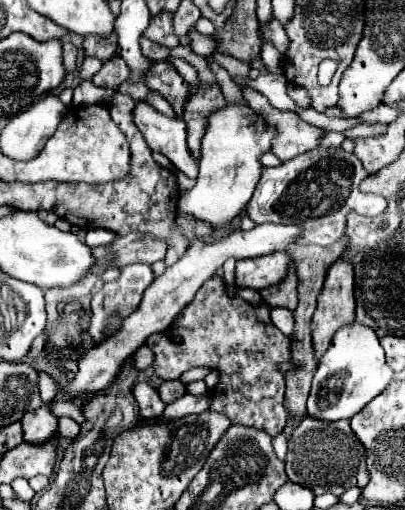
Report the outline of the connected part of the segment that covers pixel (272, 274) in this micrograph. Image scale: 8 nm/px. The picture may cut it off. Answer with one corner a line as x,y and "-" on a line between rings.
285,251
255,259
243,259
237,261
235,281
241,287
251,287
261,291
265,287
279,283
287,275
287,265
289,265
289,255

